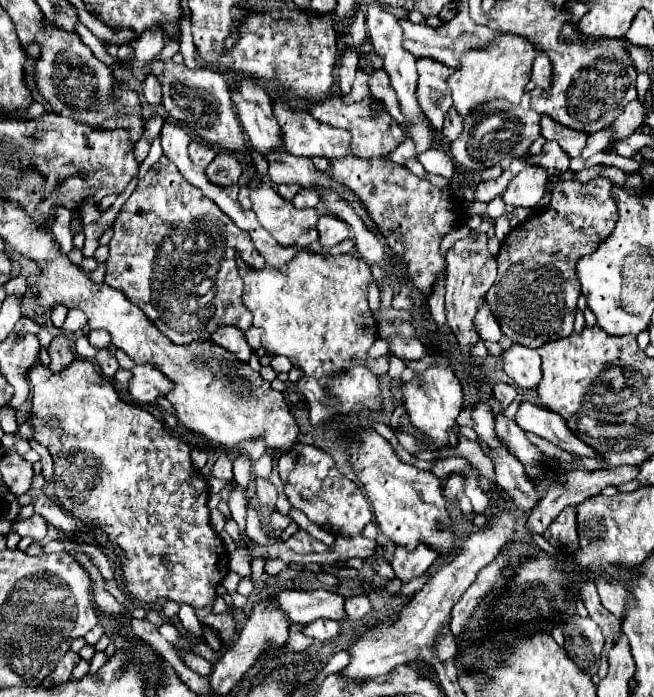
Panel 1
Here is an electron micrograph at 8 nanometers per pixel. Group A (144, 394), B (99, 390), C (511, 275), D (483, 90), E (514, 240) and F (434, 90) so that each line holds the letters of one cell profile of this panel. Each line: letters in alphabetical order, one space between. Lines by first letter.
A
B
C E
D
F

